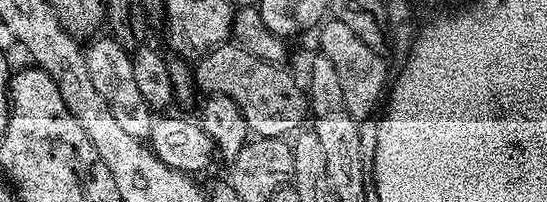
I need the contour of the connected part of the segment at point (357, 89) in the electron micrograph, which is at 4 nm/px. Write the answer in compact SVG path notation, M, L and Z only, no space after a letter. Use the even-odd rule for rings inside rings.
M327 20L318 27L317 33L318 49L332 62L333 68L337 68L337 77L341 79L341 96L345 96L345 108L349 108L356 120L370 119L374 115L371 113L380 109L389 90L384 55L373 52L373 48L369 48L369 44L365 44L365 40L361 40L361 36L349 28L349 24Z

